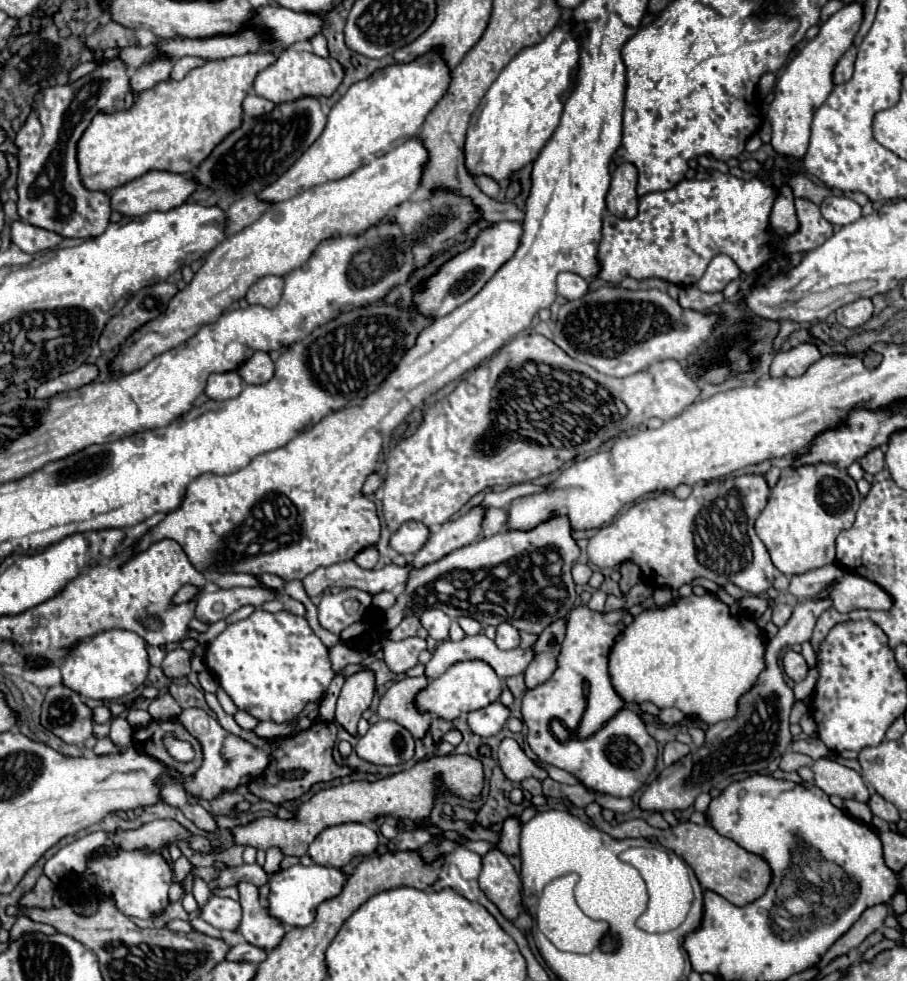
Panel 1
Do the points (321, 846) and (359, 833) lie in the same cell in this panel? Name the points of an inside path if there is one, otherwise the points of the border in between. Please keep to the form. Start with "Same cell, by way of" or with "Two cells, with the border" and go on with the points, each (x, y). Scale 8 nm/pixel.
Same cell, by way of (347, 836), (356, 831)

